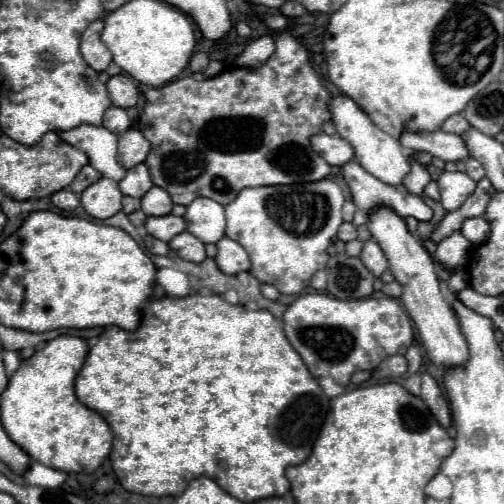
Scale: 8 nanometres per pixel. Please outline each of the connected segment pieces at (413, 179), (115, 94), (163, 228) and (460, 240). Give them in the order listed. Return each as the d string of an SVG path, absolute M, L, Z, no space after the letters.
M412 164L412 172L404 178L404 186L412 192L412 194L422 194L424 186L430 182L430 174L422 164Z
M118 74L108 80L108 94L114 106L118 108L130 108L138 102L138 88L134 80L128 74Z
M166 214L166 216L158 216L158 218L148 218L146 224L144 224L146 232L162 242L170 242L176 234L184 232L186 230L186 222L184 218L180 216L172 216L172 214Z
M454 232L454 234L446 236L442 242L438 242L434 260L450 270L462 268L462 266L466 266L466 252L470 248L472 248L472 244L466 242L466 238L460 232Z

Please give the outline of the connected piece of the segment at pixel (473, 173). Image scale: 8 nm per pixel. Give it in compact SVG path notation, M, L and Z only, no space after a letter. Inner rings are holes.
M468 158L468 160L466 160L466 174L468 174L472 180L478 182L478 180L484 176L484 168L482 168L482 164L480 164L478 160Z

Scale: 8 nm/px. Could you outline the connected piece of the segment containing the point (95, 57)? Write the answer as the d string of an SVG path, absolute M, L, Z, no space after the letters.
M94 20L82 34L82 42L80 42L80 54L84 58L84 62L94 68L96 72L102 72L108 68L108 64L112 62L112 54L110 50L102 44L100 34L102 34L104 22L102 20Z

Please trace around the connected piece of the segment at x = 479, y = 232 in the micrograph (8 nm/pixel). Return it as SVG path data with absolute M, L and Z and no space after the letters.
M468 218L468 220L464 220L460 232L462 232L472 244L480 246L480 244L488 238L490 228L488 228L488 222L486 222L484 218Z

